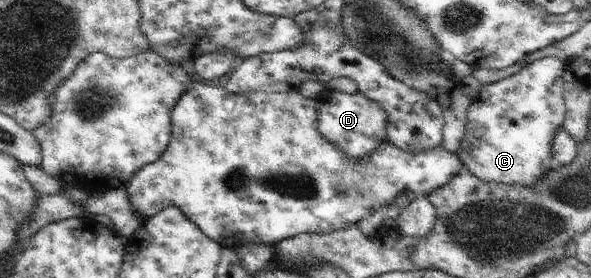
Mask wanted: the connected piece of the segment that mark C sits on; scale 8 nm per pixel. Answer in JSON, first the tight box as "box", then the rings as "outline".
{"box":[457,57,567,187],"outline":[[[545,57],[519,72],[486,84],[469,105],[468,123],[457,156],[471,174],[487,182],[536,187],[540,180],[557,169],[554,138],[564,126],[567,114],[563,71],[566,61]]]}

